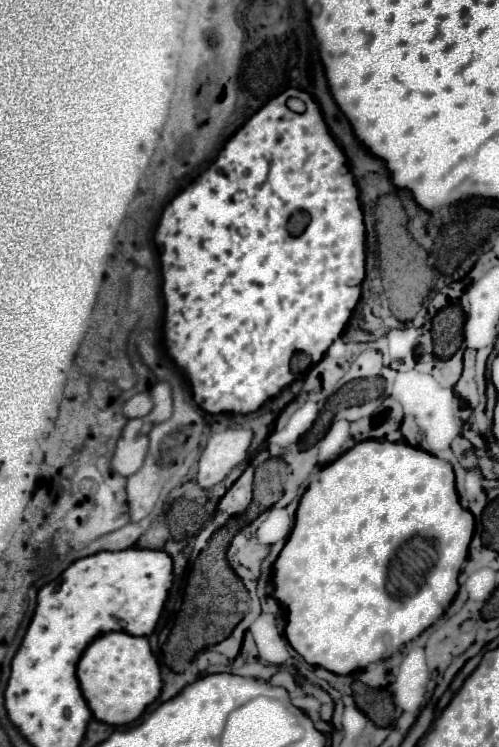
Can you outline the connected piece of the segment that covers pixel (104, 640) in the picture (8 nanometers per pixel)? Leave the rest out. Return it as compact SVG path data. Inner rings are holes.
M110 632L90 644L78 664L80 690L96 720L112 726L134 722L148 704L152 704L162 688L160 668L150 652L146 638L130 636L126 632Z

